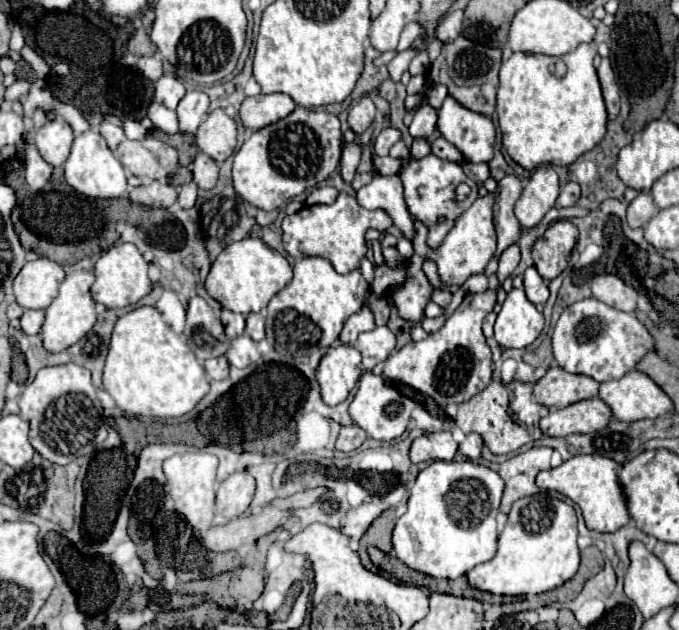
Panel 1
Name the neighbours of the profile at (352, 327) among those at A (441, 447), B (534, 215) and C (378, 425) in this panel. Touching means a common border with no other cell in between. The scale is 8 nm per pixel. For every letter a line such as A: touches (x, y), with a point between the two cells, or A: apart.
A: apart
B: apart
C: apart

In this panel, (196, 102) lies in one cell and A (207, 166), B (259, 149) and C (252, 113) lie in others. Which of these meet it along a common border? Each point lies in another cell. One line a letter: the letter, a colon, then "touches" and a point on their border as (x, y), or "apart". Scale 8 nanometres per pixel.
A: apart
B: apart
C: apart

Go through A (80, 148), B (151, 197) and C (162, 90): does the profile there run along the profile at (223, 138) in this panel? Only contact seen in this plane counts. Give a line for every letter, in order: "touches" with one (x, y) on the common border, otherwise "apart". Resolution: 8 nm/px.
A: apart
B: apart
C: apart

